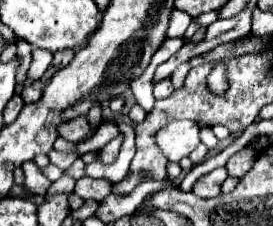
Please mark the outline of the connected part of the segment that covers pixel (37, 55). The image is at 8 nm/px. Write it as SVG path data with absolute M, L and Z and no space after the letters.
M34 49L32 51L32 65L30 65L30 71L28 71L28 81L26 81L26 85L18 85L16 93L20 93L30 83L38 81L44 75L44 71L48 69L48 65L52 63L52 57L54 57L54 53L48 53L46 49Z

